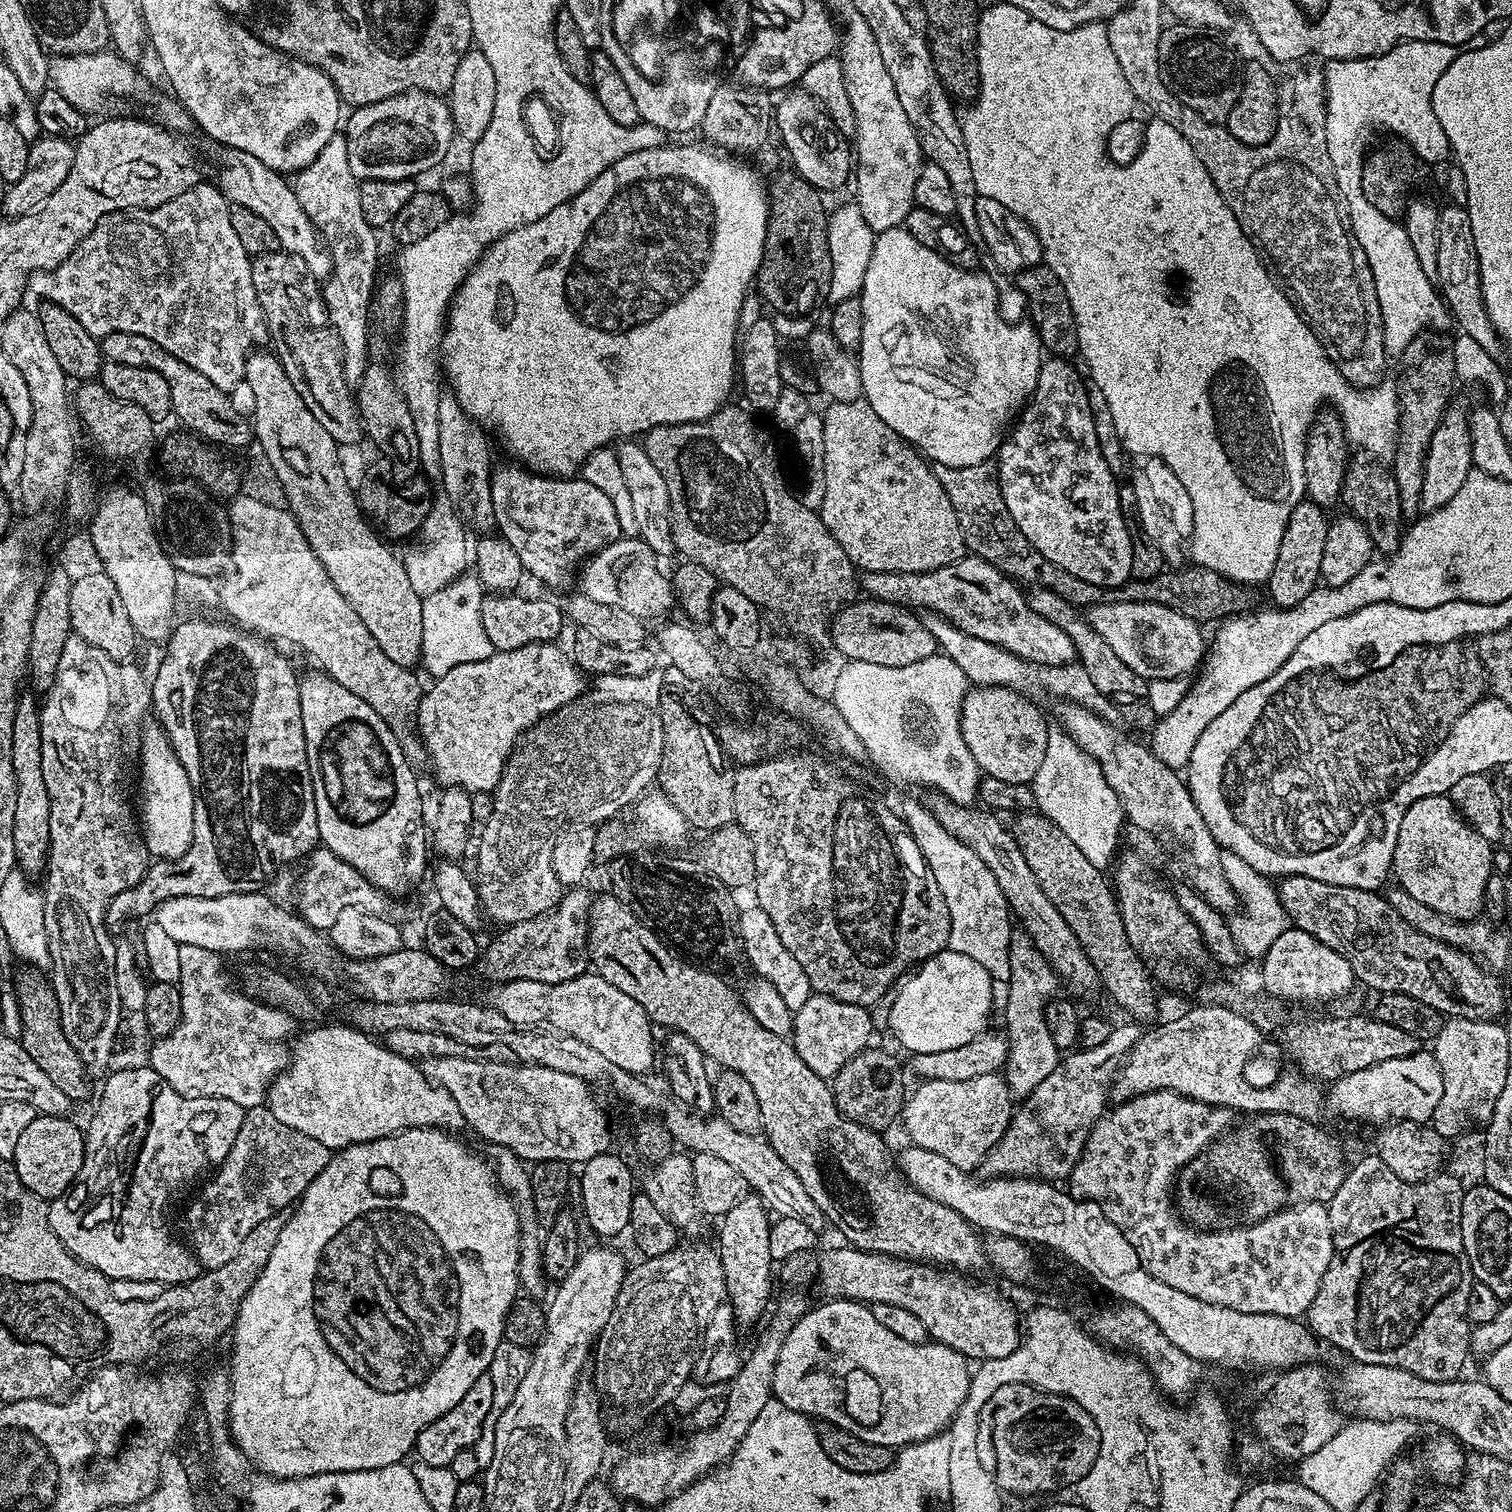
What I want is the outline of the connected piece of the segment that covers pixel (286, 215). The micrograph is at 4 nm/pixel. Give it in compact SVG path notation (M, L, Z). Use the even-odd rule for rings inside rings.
M221 147L220 164L224 169L214 177L220 193L227 198L229 205L246 206L246 210L254 210L254 214L266 218L270 230L278 234L278 242L283 251L294 254L306 262L309 277L327 278L332 272L330 254L320 243L320 235L316 227L306 218L306 210L302 210L302 202L298 202L298 194L291 183L288 184L283 175L270 166L265 166L254 158L254 154L246 154L242 150Z

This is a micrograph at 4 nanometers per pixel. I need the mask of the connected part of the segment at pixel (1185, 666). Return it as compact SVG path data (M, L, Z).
M1118 602L1094 604L1087 609L1090 627L1102 634L1106 642L1134 674L1144 680L1179 680L1187 672L1195 673L1206 656L1206 636L1200 633L1201 625L1178 610L1157 604Z

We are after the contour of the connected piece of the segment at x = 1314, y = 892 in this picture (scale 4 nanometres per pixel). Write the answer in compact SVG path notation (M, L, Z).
M1305 876L1283 877L1279 881L1278 891L1289 921L1306 934L1318 938L1318 942L1330 946L1330 950L1342 954L1342 958L1350 962L1353 977L1359 983L1361 980L1366 987L1373 988L1374 993L1410 995L1448 1018L1465 1016L1471 1020L1496 1020L1503 1014L1504 992L1495 980L1495 975L1489 974L1479 963L1474 962L1467 952L1451 948L1440 940L1414 930L1392 909L1379 891L1367 892L1361 888L1334 886L1330 882L1318 882Z

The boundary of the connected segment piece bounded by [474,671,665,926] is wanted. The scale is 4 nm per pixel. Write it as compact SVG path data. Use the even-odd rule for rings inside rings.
M659 671L650 674L642 674L638 678L626 678L625 676L597 676L594 683L587 690L580 693L576 700L571 700L568 704L559 708L556 712L543 716L535 725L528 729L519 741L518 747L513 751L508 765L504 767L502 778L498 786L492 792L494 810L490 810L490 818L478 832L478 844L480 849L476 852L476 872L474 868L474 883L476 893L480 896L480 907L483 915L492 920L497 920L497 925L507 926L517 924L523 920L529 920L535 916L542 915L543 912L551 912L556 907L564 895L565 885L558 882L558 874L554 874L552 866L552 855L554 854L554 842L565 828L573 822L601 822L611 820L624 807L635 805L641 796L645 795L653 787L654 781L660 774L660 763L662 762L662 741L660 732L662 731L662 714L660 713L660 697L662 689L665 687L664 680L660 677Z

